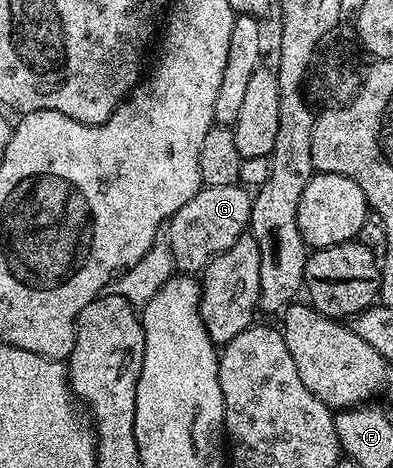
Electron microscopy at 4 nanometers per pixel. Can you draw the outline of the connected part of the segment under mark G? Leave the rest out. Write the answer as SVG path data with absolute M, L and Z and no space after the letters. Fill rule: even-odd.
M241 184L202 188L168 222L168 246L177 268L186 275L198 275L216 255L228 251L236 239L250 228L252 197Z

